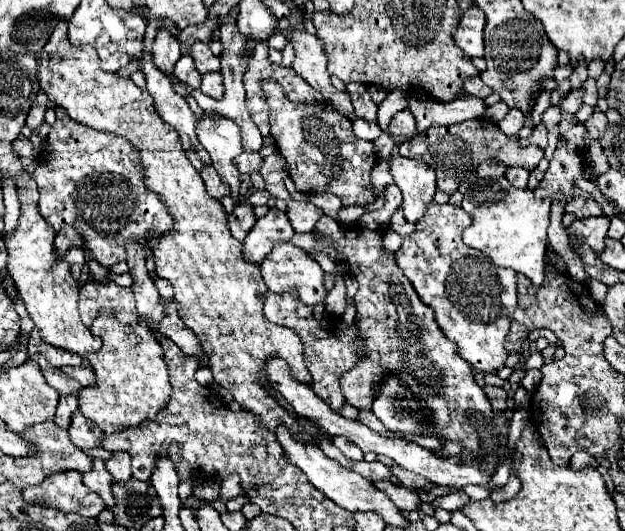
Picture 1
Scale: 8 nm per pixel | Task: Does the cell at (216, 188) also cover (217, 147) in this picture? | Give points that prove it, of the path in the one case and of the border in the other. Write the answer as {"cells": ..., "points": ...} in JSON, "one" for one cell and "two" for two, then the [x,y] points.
{"cells":"two","points":[[212,165],[213,168],[215,168],[215,170],[219,173],[219,176],[221,177],[221,180],[225,183],[225,186],[229,187],[230,194]]}

